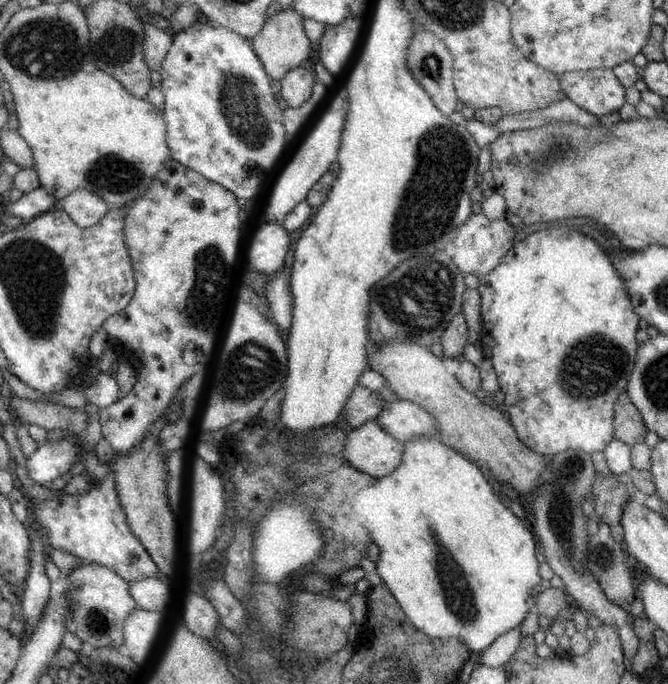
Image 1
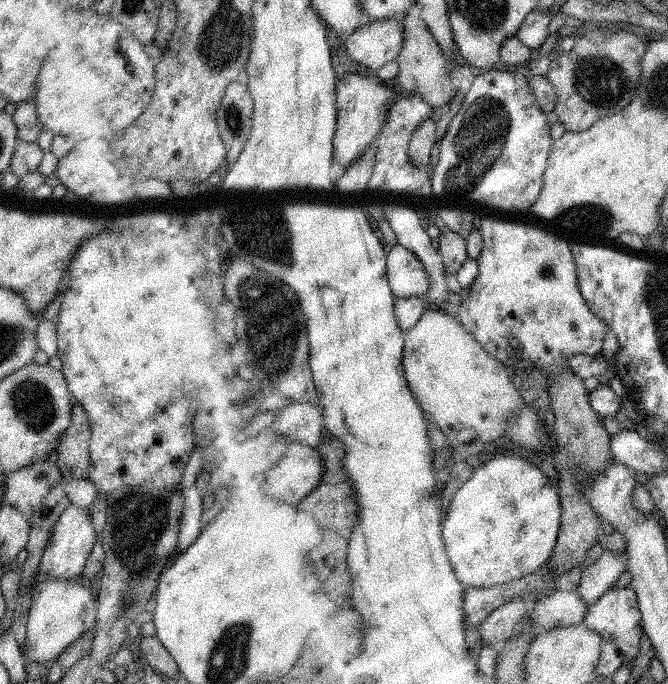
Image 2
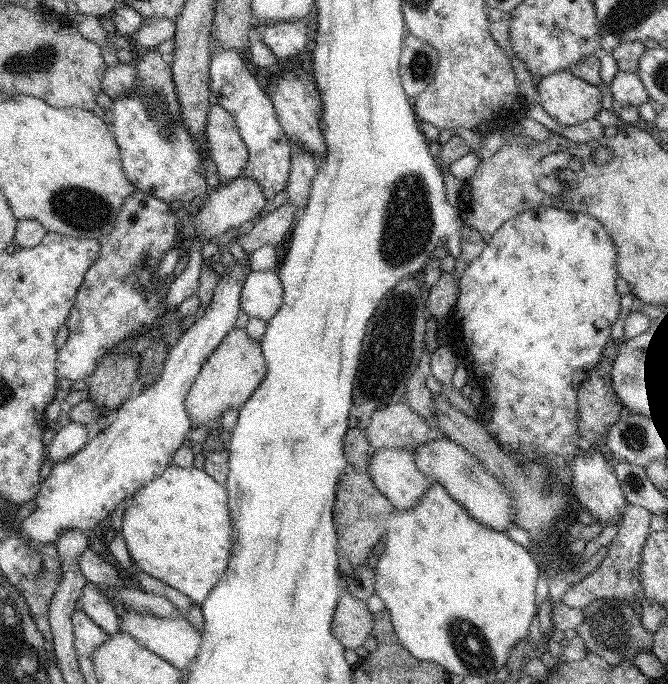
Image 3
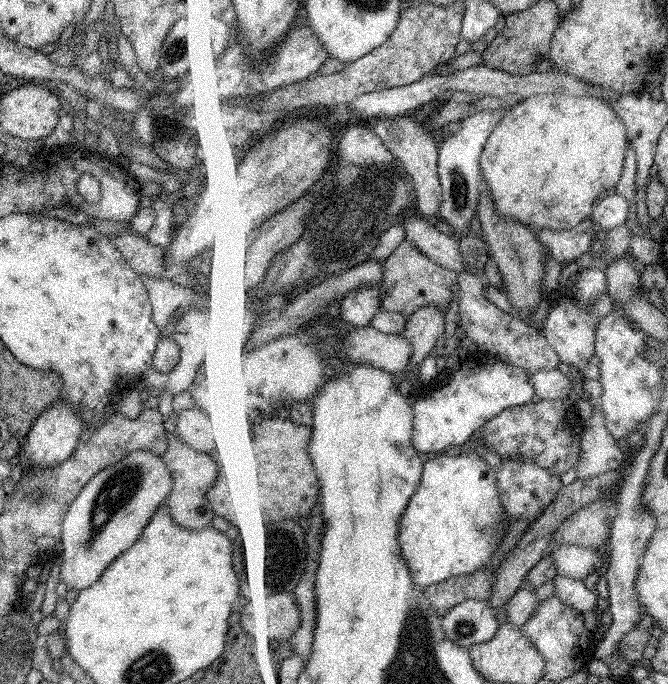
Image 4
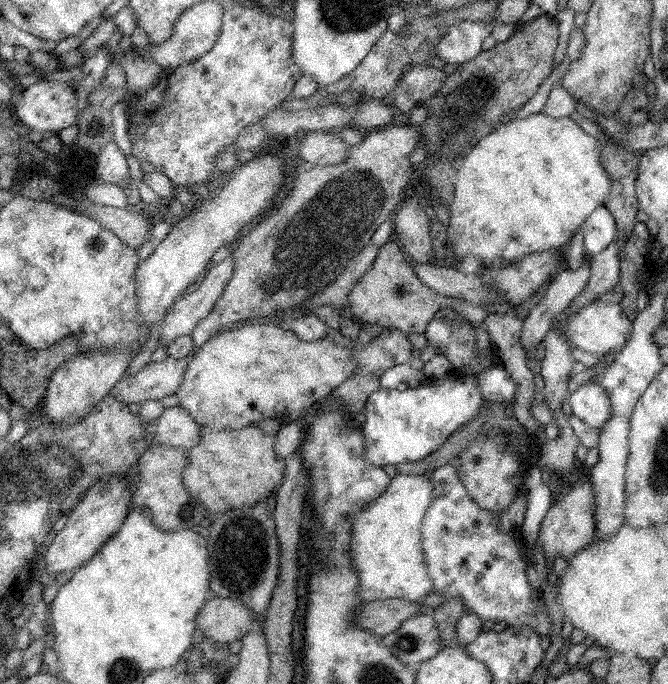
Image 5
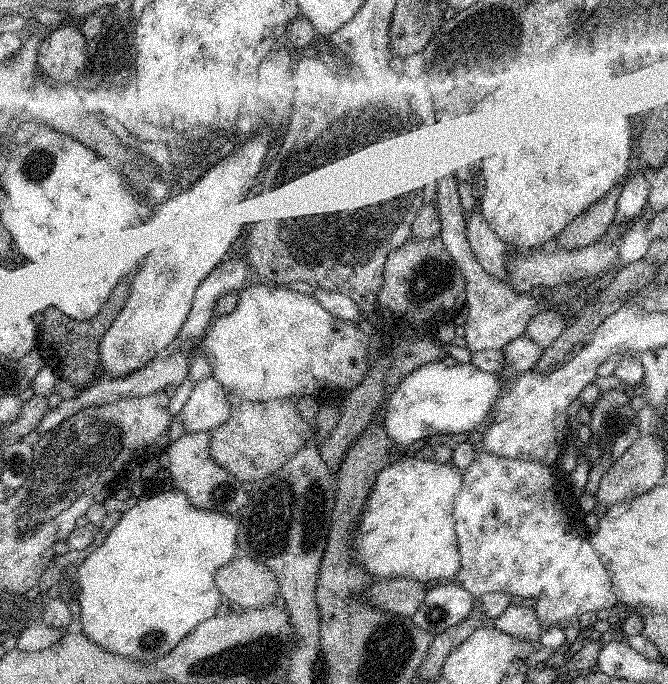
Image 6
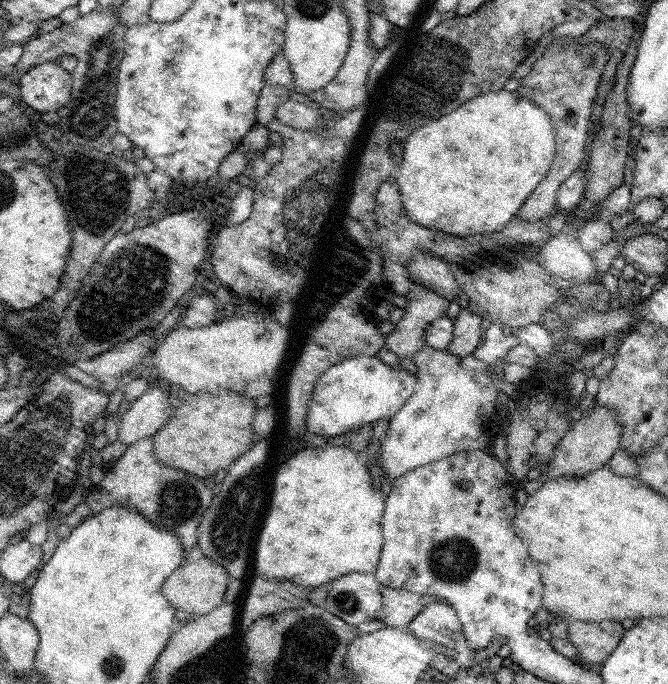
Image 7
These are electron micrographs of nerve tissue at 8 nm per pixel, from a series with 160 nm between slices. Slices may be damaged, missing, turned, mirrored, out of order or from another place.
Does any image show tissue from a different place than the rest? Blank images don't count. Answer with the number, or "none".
none

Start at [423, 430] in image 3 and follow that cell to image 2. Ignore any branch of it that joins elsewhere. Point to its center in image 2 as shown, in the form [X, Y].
[304, 424]

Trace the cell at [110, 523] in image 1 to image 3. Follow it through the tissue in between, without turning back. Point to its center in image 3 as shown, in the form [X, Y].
[95, 605]

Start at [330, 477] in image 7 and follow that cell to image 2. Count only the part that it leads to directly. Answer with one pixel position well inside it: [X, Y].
[503, 524]

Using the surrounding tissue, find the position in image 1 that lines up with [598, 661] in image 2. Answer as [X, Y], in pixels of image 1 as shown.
[135, 654]

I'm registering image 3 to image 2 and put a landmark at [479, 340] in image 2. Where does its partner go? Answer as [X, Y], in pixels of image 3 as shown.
[185, 351]

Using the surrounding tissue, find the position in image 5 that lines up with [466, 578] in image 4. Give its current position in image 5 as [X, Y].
[428, 588]

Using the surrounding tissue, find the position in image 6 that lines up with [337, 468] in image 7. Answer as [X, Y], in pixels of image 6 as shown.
[410, 477]

